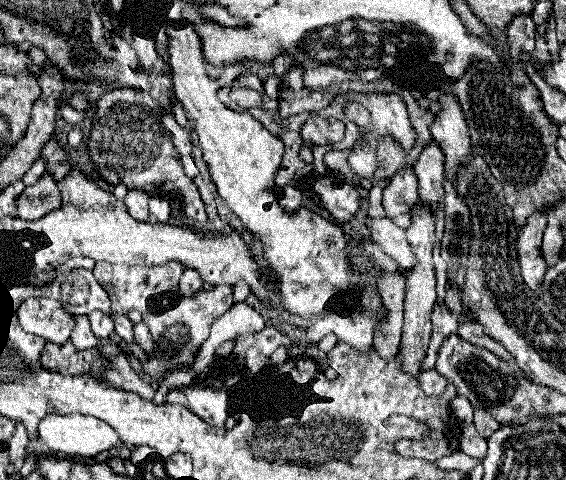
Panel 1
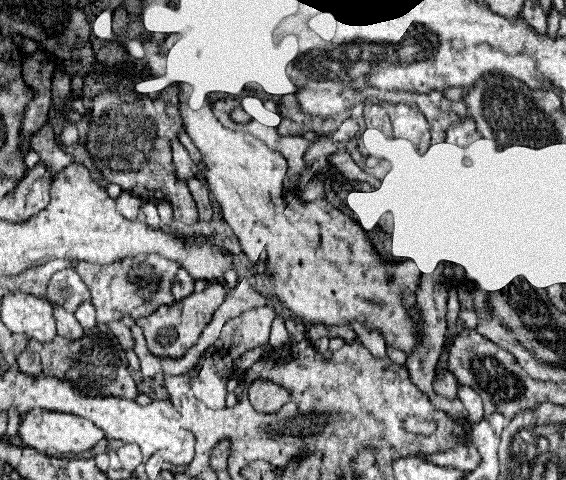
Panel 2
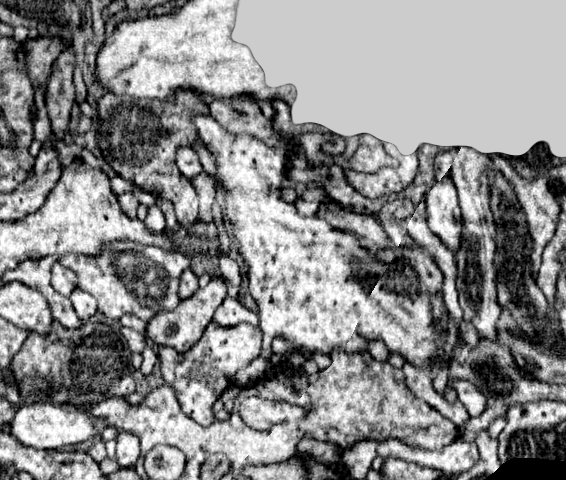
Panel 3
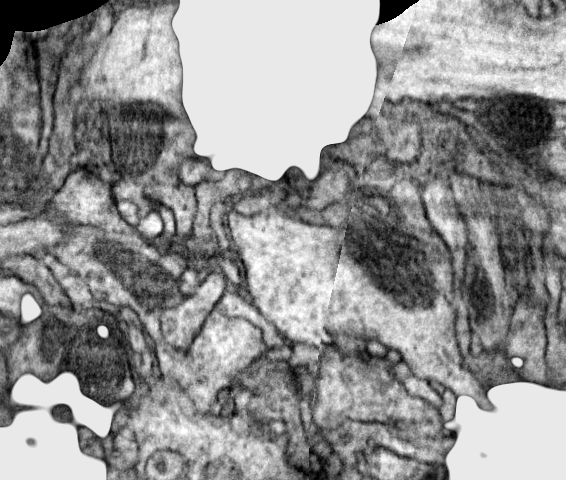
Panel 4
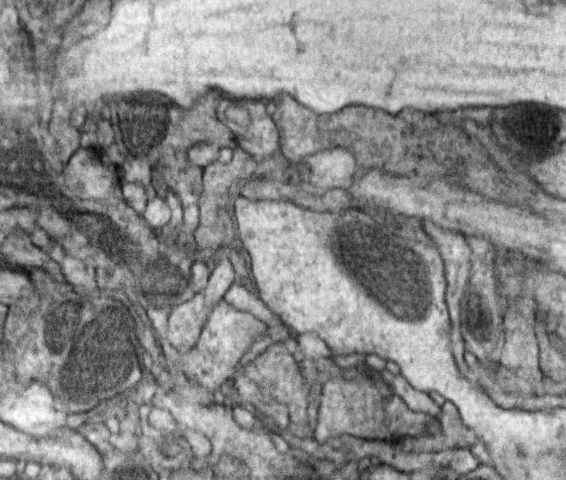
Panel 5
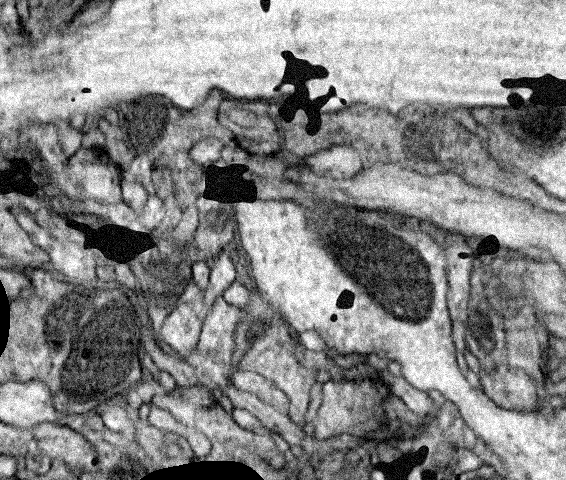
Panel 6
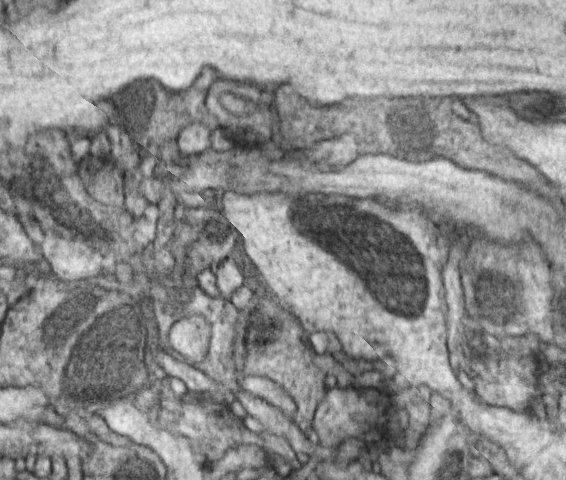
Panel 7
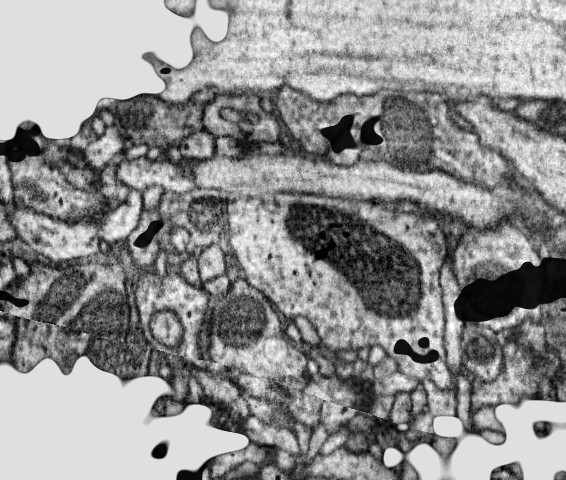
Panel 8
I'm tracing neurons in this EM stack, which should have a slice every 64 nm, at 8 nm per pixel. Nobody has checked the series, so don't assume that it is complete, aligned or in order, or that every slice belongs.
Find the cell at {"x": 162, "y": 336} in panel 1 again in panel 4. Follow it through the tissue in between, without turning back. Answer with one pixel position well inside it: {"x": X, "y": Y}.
{"x": 179, "y": 325}

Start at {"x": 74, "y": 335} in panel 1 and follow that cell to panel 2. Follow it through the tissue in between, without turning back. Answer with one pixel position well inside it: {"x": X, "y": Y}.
{"x": 66, "y": 326}

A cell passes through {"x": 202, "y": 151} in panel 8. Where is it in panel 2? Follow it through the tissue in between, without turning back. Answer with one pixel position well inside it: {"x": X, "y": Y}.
{"x": 185, "y": 168}

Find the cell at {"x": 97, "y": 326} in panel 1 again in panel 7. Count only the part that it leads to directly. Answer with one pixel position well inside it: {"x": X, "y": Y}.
{"x": 68, "y": 257}

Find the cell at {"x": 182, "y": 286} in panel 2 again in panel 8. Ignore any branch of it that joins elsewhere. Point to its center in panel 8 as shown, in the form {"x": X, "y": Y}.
{"x": 190, "y": 270}

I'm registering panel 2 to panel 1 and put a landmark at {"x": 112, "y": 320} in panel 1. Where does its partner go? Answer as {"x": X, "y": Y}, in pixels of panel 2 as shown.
{"x": 100, "y": 322}

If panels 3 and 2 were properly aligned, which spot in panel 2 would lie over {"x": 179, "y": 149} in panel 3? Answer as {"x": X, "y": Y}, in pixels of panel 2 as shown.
{"x": 178, "y": 151}

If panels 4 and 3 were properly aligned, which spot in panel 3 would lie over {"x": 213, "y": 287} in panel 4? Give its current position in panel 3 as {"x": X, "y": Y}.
{"x": 215, "y": 290}

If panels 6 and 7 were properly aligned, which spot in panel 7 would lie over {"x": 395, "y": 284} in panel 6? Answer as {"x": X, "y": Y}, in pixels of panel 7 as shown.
{"x": 389, "y": 274}

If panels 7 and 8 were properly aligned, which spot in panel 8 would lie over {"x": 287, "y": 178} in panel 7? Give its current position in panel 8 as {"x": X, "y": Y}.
{"x": 289, "y": 181}

